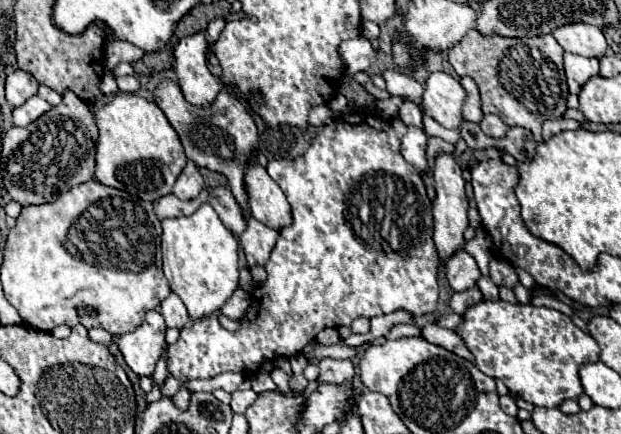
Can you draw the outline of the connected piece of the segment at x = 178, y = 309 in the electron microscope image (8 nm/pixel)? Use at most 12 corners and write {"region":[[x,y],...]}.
{"region":[[175,293],[159,303],[167,327],[185,327],[189,313]]}

